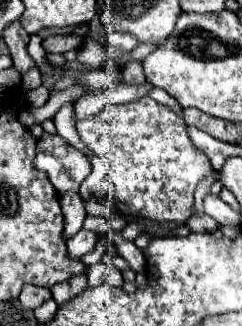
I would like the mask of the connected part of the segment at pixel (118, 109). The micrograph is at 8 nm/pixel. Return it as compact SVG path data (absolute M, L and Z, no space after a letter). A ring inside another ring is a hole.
M151 96L131 104L111 104L79 122L77 132L99 158L98 171L90 177L99 176L102 181L92 197L111 203L125 216L175 224L185 224L193 216L195 186L213 168L209 158L189 140L183 120L167 106L157 104ZM103 164L109 166L108 172L101 170Z

